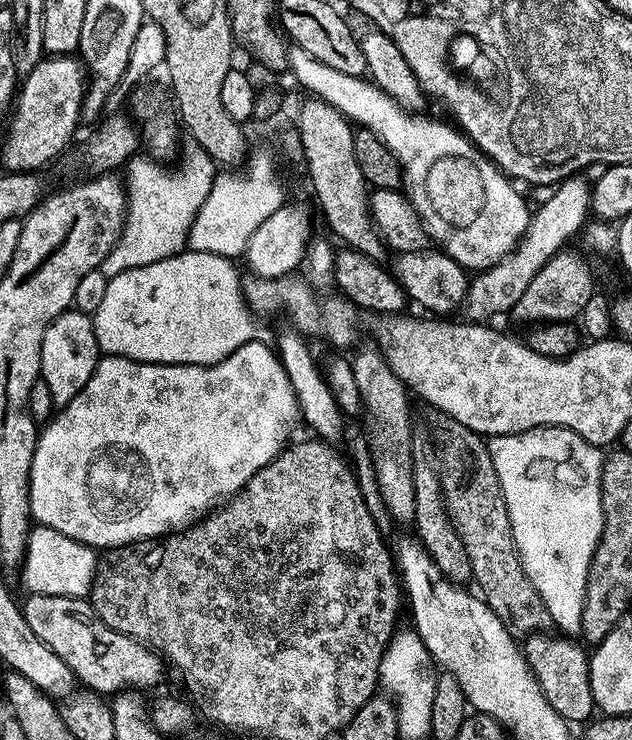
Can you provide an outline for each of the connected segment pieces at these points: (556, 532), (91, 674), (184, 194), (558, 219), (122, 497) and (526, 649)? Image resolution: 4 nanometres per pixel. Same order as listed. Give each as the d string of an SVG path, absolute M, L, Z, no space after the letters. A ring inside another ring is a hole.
M534 428L513 436L493 436L487 444L487 455L494 462L494 470L506 498L506 510L510 514L510 526L524 572L552 616L553 625L564 634L579 633L588 567L604 529L600 475L605 457L600 456L601 449L597 445L588 444L578 434L564 428ZM576 512L580 512L580 540L576 540Z
M54 594L25 595L22 611L26 626L43 644L50 646L66 666L70 666L77 681L85 689L96 694L120 693L125 690L147 690L152 688L164 676L166 664L151 648L140 644L118 630L110 630L106 622L97 618L91 603L78 596L55 596Z
M191 140L185 141L185 146L180 150L180 164L176 170L170 172L168 169L158 165L155 159L145 156L133 157L126 168L125 191L128 198L127 214L125 216L123 232L119 242L112 248L110 254L102 261L99 271L104 277L112 279L126 270L137 269L138 266L148 266L151 262L161 261L162 258L176 256L187 247L189 228L201 209L202 202L209 196L213 182L216 177L216 165L208 154L197 143Z
M576 173L561 181L533 216L531 213L524 234L515 248L498 263L479 271L471 279L464 303L465 317L469 321L486 322L496 314L509 313L537 272L569 243L568 239L583 229L591 209L593 185L591 179L585 178L583 173Z
M257 338L238 346L234 354L222 358L217 364L147 364L121 356L101 355L96 362L94 374L90 374L90 382L82 386L82 390L71 402L63 405L52 419L43 425L36 437L36 449L28 475L28 501L32 511L32 519L37 525L50 525L64 536L70 537L90 548L107 550L120 548L123 544L136 544L140 540L164 538L169 533L175 534L203 518L221 504L232 499L241 492L258 474L258 470L268 464L289 443L288 431L298 422L298 405L295 390L277 353L269 349Z
M545 630L543 632L534 632L531 636L523 641L522 651L524 654L524 661L528 664L528 668L534 675L536 681L540 683L542 694L546 694L546 702L550 702L550 706L565 720L575 722L575 720L587 721L588 715L594 712L594 701L592 698L592 687L590 686L590 674L588 673L588 665L590 663L589 653L583 652L578 645L575 644L575 639L569 638L564 634L555 634L551 636L551 631Z

